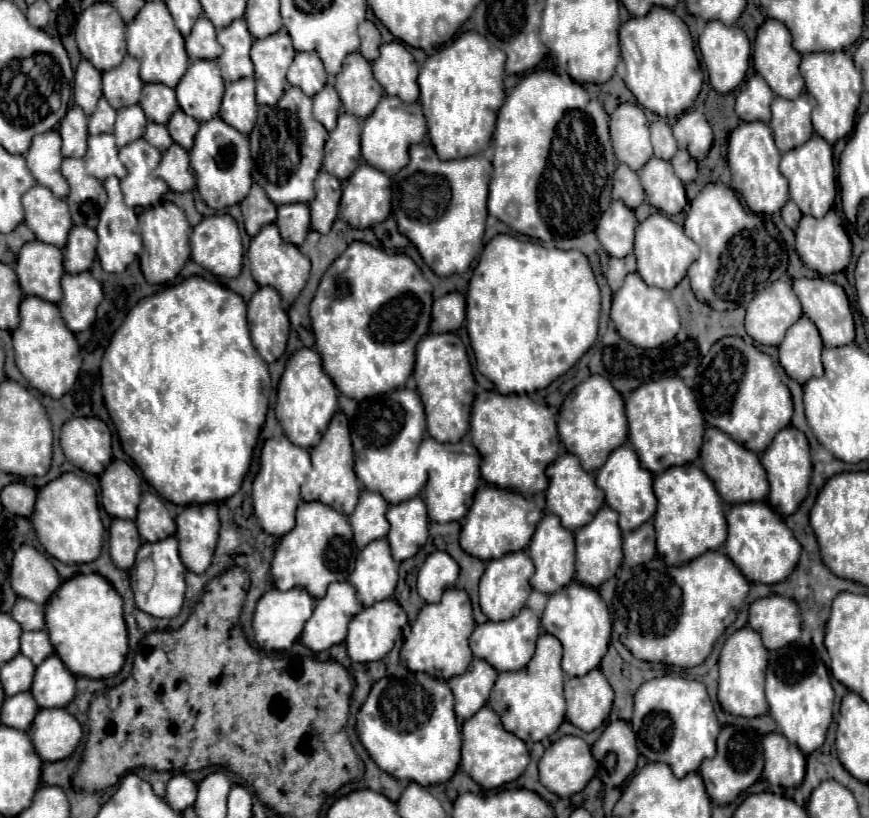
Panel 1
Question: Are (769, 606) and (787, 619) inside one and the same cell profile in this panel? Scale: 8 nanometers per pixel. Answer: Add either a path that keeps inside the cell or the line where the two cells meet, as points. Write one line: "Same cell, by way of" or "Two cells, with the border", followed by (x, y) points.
Same cell, by way of (778, 622)

